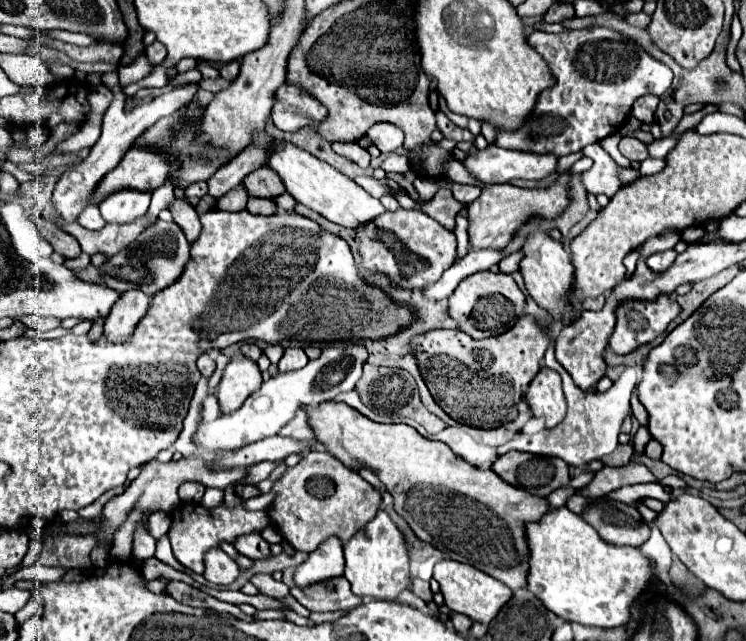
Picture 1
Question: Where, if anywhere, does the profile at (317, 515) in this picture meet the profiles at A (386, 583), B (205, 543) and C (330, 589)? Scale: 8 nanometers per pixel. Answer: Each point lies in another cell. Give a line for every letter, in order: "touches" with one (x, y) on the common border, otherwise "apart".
A: touches (362, 527)
B: touches (268, 517)
C: apart

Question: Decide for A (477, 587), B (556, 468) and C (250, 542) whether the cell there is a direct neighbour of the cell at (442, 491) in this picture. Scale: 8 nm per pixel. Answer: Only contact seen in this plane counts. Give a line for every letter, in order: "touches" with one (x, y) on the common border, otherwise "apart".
A: touches (480, 570)
B: touches (515, 486)
C: apart

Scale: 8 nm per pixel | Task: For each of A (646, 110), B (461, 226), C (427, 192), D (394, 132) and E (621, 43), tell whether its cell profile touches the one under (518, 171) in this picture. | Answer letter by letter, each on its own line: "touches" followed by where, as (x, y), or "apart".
A: apart
B: apart
C: apart
D: apart
E: touches (526, 151)

